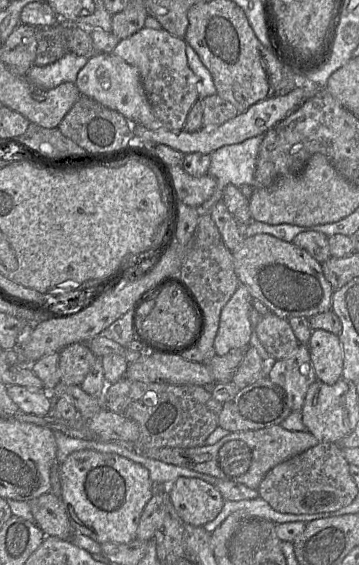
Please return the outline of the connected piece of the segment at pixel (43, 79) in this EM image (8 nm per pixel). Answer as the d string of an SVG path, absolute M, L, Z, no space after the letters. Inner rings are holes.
M68 52L54 63L33 65L27 72L27 79L36 87L52 89L65 82L75 83L79 71L86 65L88 58Z

